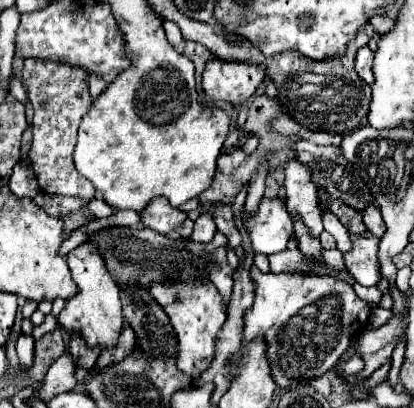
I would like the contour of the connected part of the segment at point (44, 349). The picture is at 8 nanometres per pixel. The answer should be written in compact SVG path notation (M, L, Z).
M55 330L55 332L49 332L45 334L41 340L35 342L35 362L33 362L33 368L27 370L27 374L31 376L31 380L35 382L43 382L49 366L65 352L63 348L63 338L61 338L61 332Z

